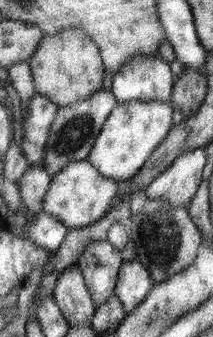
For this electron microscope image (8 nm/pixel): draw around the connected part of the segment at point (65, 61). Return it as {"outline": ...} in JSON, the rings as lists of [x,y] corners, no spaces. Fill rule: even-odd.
{"outline":[[[63,29],[61,33],[47,35],[37,52],[29,59],[35,92],[47,96],[61,107],[70,107],[83,99],[91,98],[103,88],[106,64],[102,49],[83,29]]]}

